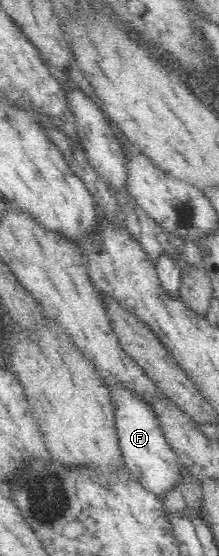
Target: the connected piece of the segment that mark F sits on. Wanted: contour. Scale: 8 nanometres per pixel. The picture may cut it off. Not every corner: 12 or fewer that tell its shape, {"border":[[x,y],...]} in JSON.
{"border":[[104,378],[124,465],[161,495],[180,460],[140,391]]}

